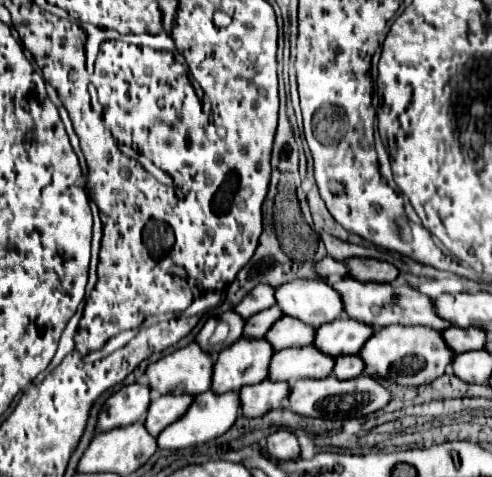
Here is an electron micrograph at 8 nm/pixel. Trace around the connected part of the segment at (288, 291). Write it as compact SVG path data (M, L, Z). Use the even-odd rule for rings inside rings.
M291 280L275 290L277 306L285 316L297 318L313 328L327 324L343 312L339 292L335 292L325 280Z

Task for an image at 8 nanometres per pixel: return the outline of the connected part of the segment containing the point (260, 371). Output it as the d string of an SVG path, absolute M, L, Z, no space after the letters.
M241 338L231 348L223 348L213 364L211 390L217 394L239 392L247 384L259 384L267 378L267 364L273 348L263 338Z

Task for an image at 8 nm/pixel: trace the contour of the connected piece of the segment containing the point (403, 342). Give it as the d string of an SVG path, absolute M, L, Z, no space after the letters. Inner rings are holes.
M387 326L375 328L373 336L363 344L359 356L365 368L375 370L375 374L383 380L401 384L401 386L421 386L429 384L435 378L445 374L445 366L451 364L453 352L445 346L439 332L431 328L415 328L415 326Z

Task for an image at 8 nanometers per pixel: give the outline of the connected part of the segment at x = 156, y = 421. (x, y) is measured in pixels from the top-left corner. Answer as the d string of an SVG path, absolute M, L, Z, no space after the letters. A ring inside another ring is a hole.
M159 396L157 400L153 400L143 422L147 432L157 438L163 428L173 424L175 420L179 420L179 416L183 416L183 412L187 412L187 408L191 406L191 398L193 396Z

